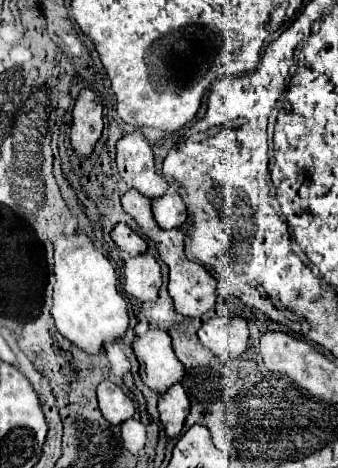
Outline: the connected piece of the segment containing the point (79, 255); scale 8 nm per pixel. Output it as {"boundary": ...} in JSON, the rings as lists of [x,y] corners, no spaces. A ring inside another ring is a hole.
{"boundary":[[[62,234],[54,242],[54,304],[52,304],[52,318],[56,322],[58,332],[68,338],[76,348],[84,350],[86,354],[100,354],[106,346],[108,340],[120,340],[128,328],[128,312],[126,312],[126,302],[118,294],[118,280],[116,280],[116,270],[104,258],[94,244],[90,242],[88,236],[84,234]]]}

